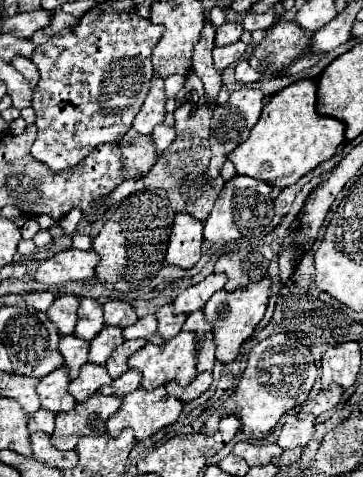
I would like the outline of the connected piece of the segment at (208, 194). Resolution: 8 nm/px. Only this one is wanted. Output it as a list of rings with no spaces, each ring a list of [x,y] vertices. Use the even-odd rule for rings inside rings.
[[[182,105],[178,111],[174,111],[176,117],[176,133],[178,139],[158,157],[156,165],[152,167],[152,173],[144,177],[142,181],[148,187],[160,187],[168,193],[170,205],[178,213],[192,213],[198,221],[206,221],[210,215],[214,201],[224,187],[222,177],[208,179],[204,177],[204,169],[208,167],[210,161],[210,145],[208,145],[208,133],[210,133],[210,117],[212,117],[214,105],[202,105],[202,107],[192,107]]]

